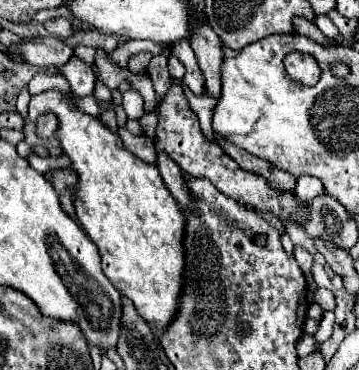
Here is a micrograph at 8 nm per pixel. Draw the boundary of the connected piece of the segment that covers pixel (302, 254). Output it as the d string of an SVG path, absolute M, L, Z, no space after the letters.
M296 246L296 250L294 250L294 258L296 258L296 262L298 262L300 270L302 270L304 274L308 274L308 272L310 272L310 268L312 268L312 264L314 264L314 256L312 256L306 248Z

